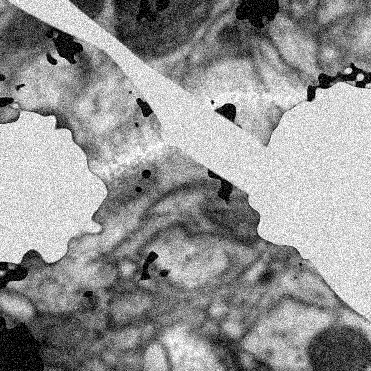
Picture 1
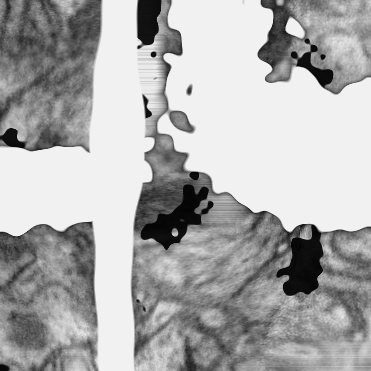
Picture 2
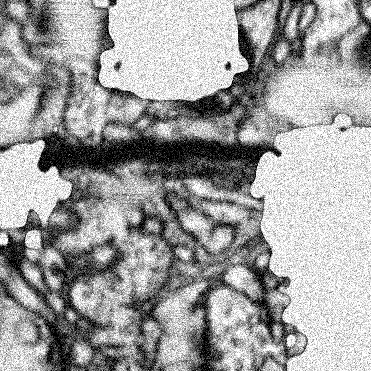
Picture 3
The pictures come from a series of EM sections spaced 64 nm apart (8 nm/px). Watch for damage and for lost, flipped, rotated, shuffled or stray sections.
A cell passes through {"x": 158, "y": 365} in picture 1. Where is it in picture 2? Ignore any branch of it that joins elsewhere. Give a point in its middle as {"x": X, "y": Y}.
{"x": 194, "y": 337}

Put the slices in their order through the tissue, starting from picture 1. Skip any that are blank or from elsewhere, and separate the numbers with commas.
1, 3, 2

